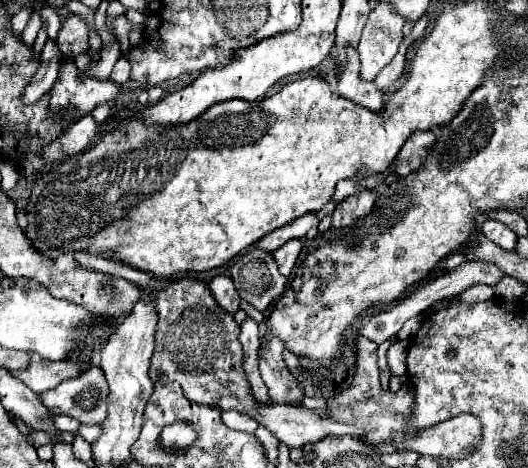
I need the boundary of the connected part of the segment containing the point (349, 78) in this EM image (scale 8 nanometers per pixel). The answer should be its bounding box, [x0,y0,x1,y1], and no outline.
[329,48,385,114]

